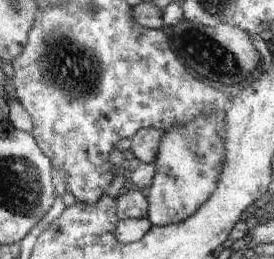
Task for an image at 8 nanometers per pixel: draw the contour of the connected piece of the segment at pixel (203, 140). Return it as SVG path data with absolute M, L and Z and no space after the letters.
M203 114L188 124L175 126L167 130L162 136L154 162L154 177L151 186L146 190L150 201L149 222L153 226L167 226L180 224L194 216L196 212L214 194L217 189L217 180L222 174L224 159L224 142L226 123L223 117L215 114Z

